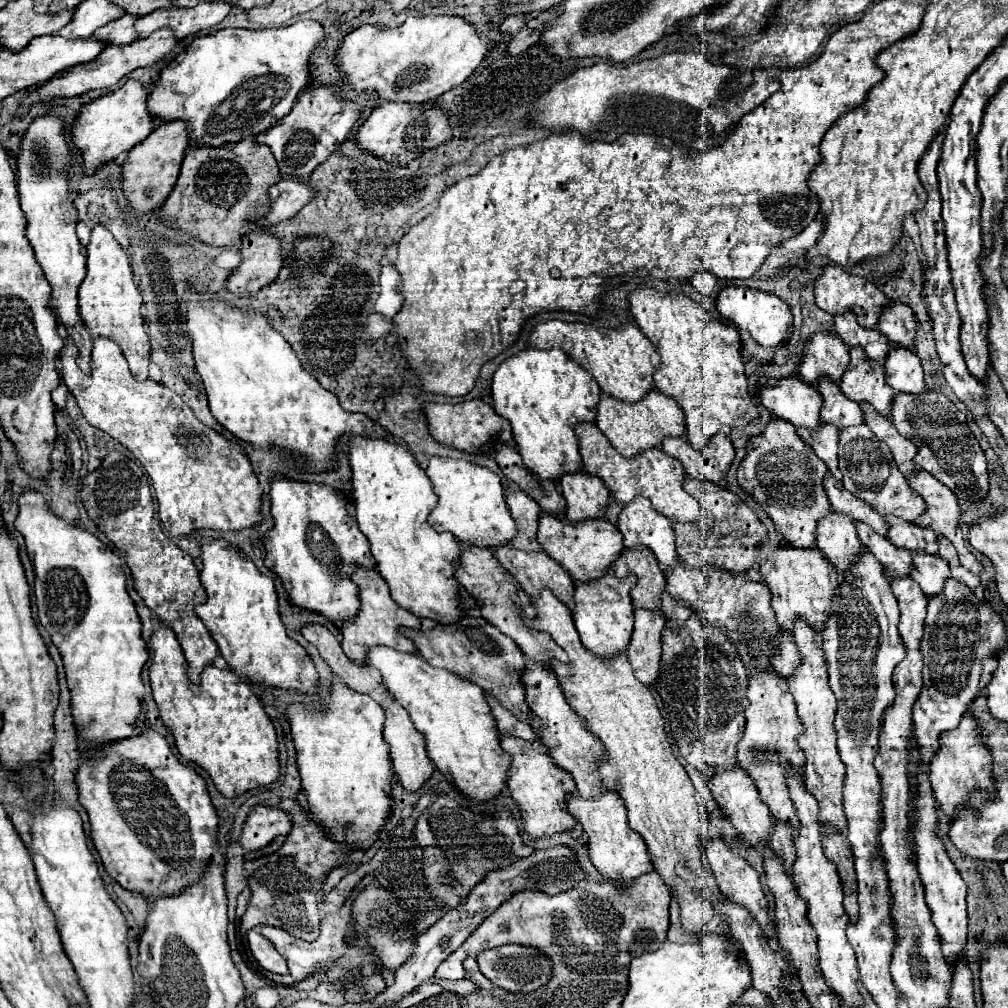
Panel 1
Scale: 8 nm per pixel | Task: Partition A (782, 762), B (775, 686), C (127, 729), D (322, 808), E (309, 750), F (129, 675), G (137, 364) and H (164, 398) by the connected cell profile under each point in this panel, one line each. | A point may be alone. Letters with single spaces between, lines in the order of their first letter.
A B
C F
D E
G
H

